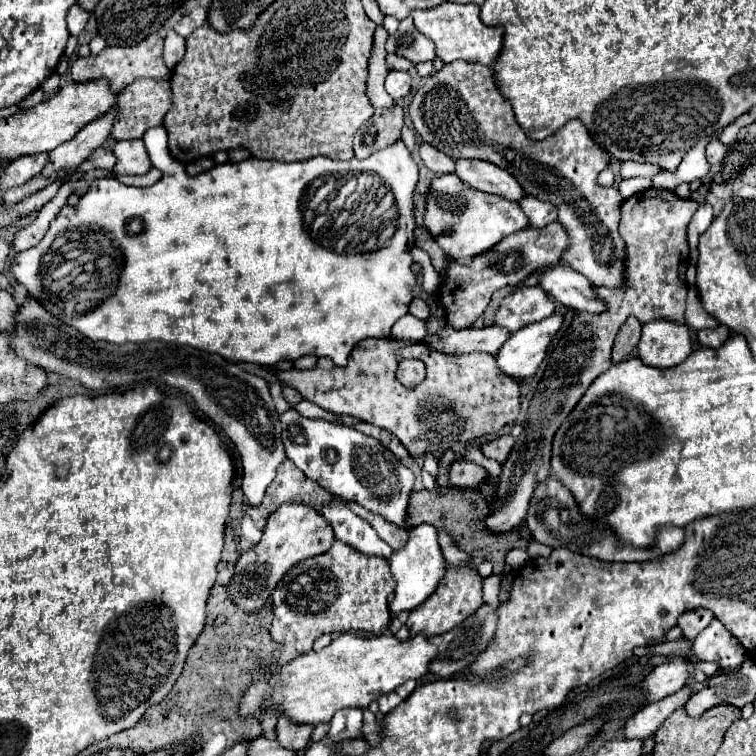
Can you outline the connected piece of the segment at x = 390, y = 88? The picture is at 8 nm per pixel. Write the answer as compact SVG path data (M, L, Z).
M387 72L385 76L385 90L393 100L401 100L409 94L411 76L407 72Z

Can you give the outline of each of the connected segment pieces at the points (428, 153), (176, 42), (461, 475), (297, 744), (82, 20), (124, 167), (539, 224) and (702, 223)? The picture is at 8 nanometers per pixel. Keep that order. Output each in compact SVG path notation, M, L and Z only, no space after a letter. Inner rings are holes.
M421 144L419 154L421 154L423 164L425 164L429 170L433 170L435 174L455 172L455 162L453 162L449 156L445 156L443 152L435 150L433 146L429 146L429 144Z
M169 30L165 36L165 52L163 52L165 64L169 68L173 68L183 58L183 54L185 54L185 40L179 34L175 34L173 30Z
M457 460L449 468L449 482L451 486L457 486L457 488L473 488L481 484L485 478L487 478L487 472L473 462Z
M277 722L277 742L287 750L301 750L309 744L313 726L291 726L291 722Z
M73 4L67 15L67 29L69 30L69 34L71 36L79 36L79 32L83 32L87 20L89 20L89 12L83 10L81 6Z
M121 140L115 142L113 154L117 164L113 168L115 174L147 174L151 170L149 156L145 152L143 140Z
M523 196L517 204L523 210L523 214L527 216L531 228L543 228L555 220L555 206L551 206L549 202L541 202L537 198Z
M701 204L697 208L697 212L693 214L689 226L687 226L687 242L689 242L689 248L695 250L697 248L697 240L699 240L699 234L703 234L703 230L707 230L707 226L713 222L713 210L711 210L711 204Z

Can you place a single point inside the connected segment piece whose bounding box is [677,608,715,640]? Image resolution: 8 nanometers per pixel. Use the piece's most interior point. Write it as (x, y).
(691, 624)

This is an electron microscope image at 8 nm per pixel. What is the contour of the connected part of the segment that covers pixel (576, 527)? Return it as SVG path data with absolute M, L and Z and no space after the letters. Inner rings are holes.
M549 476L547 482L539 482L535 486L533 498L529 502L525 526L531 534L531 538L541 544L547 544L551 548L567 548L571 552L593 556L599 560L609 560L609 562L659 560L659 558L675 552L677 548L681 548L685 542L685 530L679 530L675 526L667 526L667 530L663 530L663 534L659 534L659 542L655 542L655 546L651 546L647 550L627 550L627 546L625 546L619 550L615 546L615 538L611 538L611 534L607 534L607 530L599 530L599 526L591 526L591 522L583 522L583 518L579 518L579 512L575 512L575 502L571 502L567 488L561 486L553 476Z

